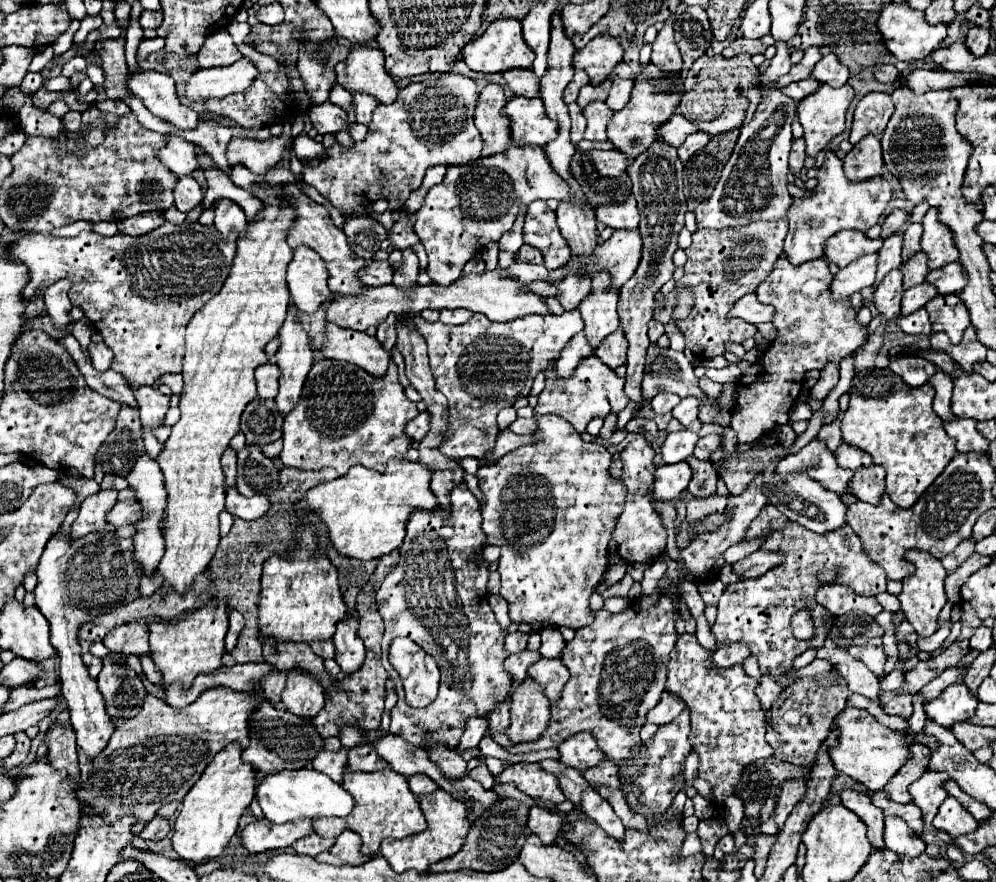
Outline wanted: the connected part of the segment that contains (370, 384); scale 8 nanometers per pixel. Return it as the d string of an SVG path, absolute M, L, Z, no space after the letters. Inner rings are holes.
M318 360L308 372L296 408L284 420L284 448L280 460L284 466L300 470L330 466L338 474L346 474L352 466L362 464L384 472L388 460L406 458L412 438L406 436L404 428L416 414L416 402L406 398L392 360L388 372L380 378L370 376L350 362Z

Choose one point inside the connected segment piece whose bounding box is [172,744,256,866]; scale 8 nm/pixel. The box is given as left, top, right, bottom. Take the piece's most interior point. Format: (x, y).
(210, 812)

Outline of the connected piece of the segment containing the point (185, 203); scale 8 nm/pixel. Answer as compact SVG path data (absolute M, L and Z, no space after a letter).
M182 176L174 188L174 204L180 212L190 212L202 200L202 188L192 176Z

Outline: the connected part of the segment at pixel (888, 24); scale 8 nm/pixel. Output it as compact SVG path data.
M890 2L888 6L882 8L880 18L878 18L878 28L884 36L884 42L888 50L898 58L898 60L922 60L930 52L934 52L940 42L946 38L948 24L928 24L924 18L924 12L910 8L910 4L904 2Z

